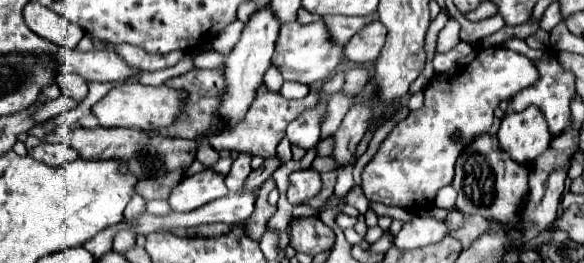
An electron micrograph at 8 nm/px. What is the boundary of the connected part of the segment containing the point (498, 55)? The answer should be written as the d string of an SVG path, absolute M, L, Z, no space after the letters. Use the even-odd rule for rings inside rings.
M475 48L471 54L457 60L449 72L435 72L431 82L423 88L423 108L401 120L365 166L361 190L367 200L385 206L401 206L407 210L433 204L439 188L451 184L455 162L461 152L479 134L489 132L493 124L493 112L499 102L509 100L535 80L537 68L533 62L523 54L503 48ZM399 140L405 140L407 150L419 148L419 152L393 152L393 148L399 146Z

